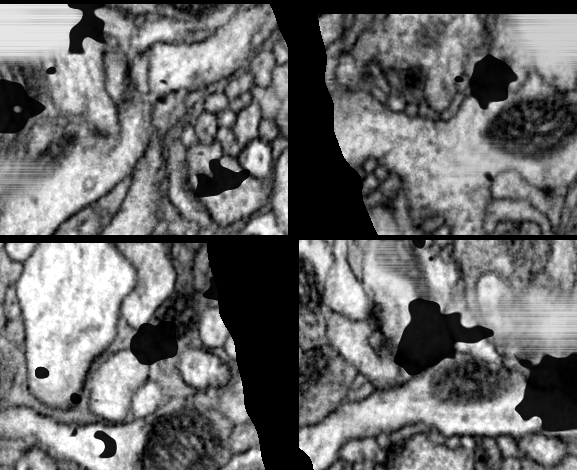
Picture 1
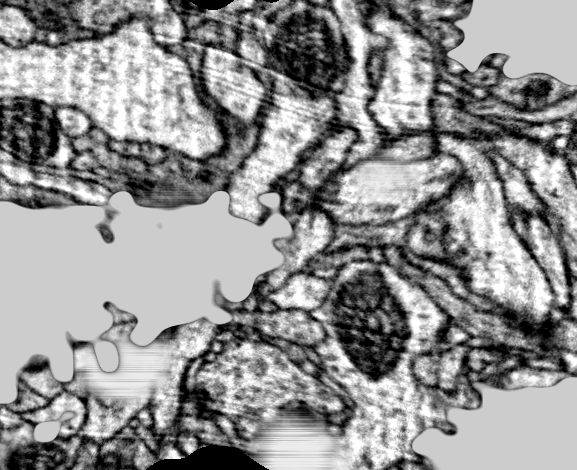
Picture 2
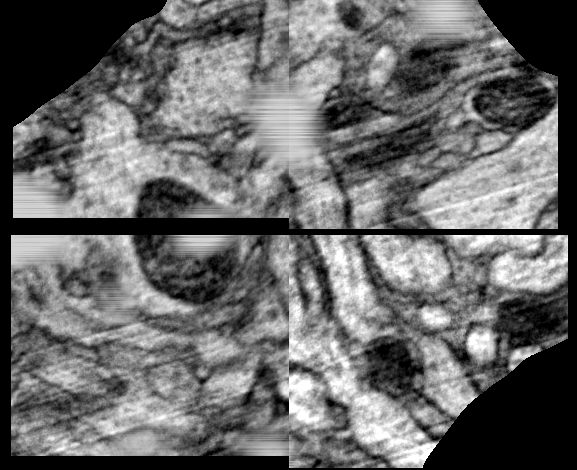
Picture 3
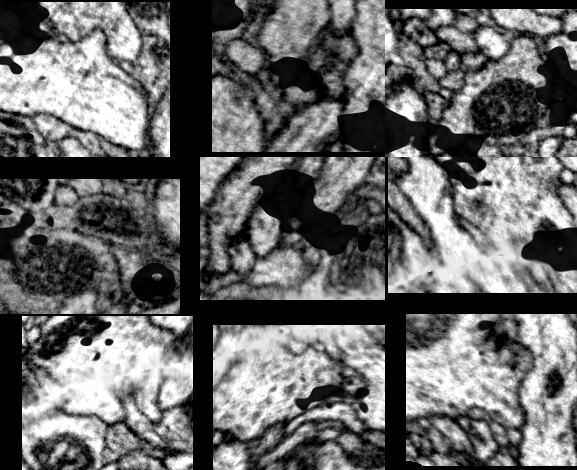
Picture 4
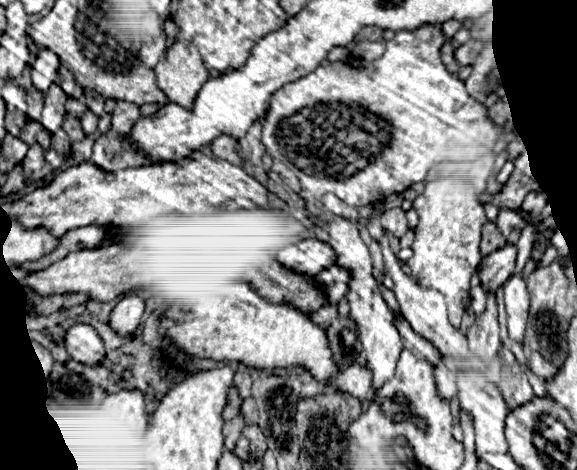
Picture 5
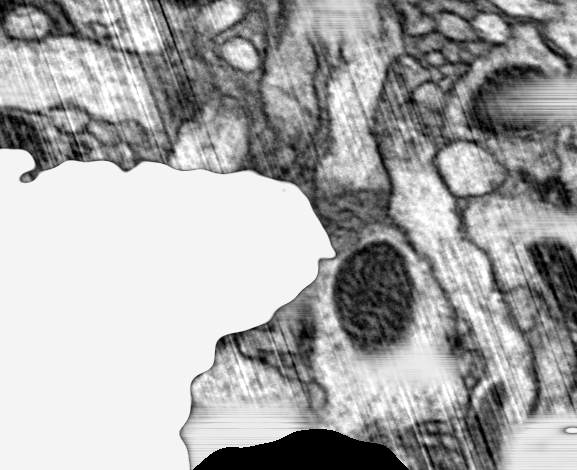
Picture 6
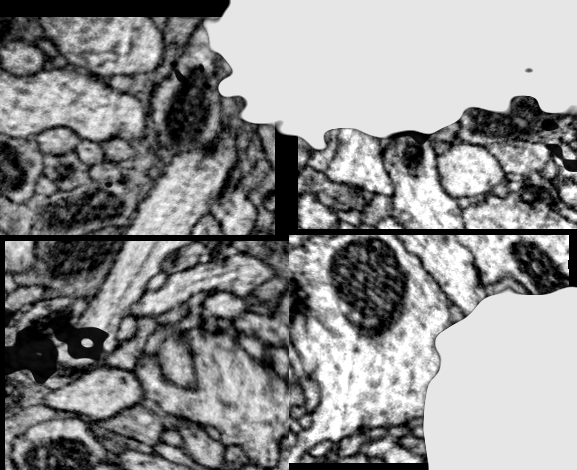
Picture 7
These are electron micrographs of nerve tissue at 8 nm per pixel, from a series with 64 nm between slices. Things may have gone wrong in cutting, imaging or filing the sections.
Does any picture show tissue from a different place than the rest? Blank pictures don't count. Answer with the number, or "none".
none

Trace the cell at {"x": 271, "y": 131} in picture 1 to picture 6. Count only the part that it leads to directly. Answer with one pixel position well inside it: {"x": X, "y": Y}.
{"x": 466, "y": 10}

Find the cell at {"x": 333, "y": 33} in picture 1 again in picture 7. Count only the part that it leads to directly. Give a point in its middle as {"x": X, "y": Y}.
{"x": 206, "y": 452}

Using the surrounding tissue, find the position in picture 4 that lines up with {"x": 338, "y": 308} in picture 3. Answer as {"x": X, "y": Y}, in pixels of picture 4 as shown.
{"x": 332, "y": 123}

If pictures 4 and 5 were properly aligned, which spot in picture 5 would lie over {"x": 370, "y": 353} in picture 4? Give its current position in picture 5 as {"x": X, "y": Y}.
{"x": 403, "y": 157}

